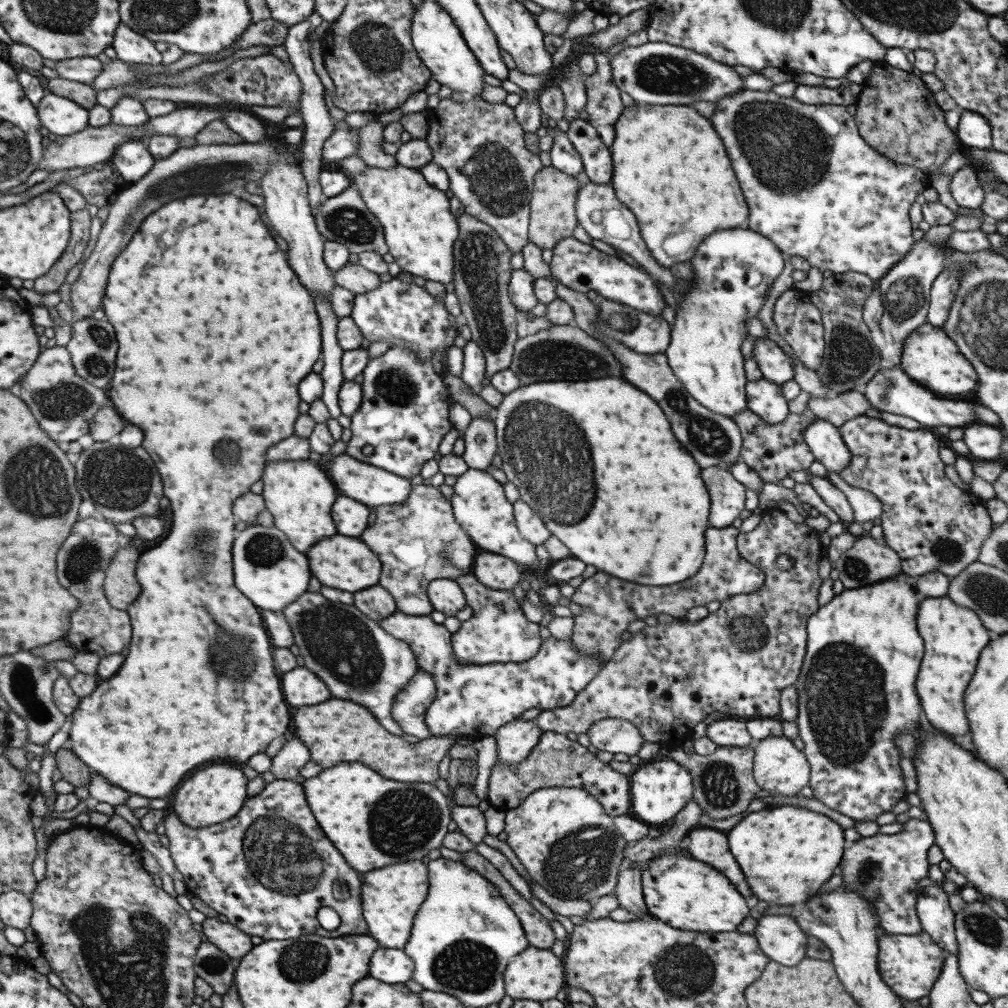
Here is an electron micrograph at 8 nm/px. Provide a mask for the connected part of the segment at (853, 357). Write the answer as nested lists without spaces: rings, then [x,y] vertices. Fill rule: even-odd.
[[[848,271],[824,278],[818,291],[808,293],[821,312],[826,347],[822,364],[815,373],[832,395],[852,391],[860,384],[867,384],[881,368],[881,354],[872,342],[870,330],[863,319],[866,299],[875,287],[876,282],[868,275]]]

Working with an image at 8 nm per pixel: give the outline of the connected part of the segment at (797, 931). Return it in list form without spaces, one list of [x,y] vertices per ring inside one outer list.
[[[764,916],[758,922],[758,942],[762,952],[784,966],[796,966],[804,956],[806,956],[806,939],[803,928],[797,923],[795,918],[790,916]]]

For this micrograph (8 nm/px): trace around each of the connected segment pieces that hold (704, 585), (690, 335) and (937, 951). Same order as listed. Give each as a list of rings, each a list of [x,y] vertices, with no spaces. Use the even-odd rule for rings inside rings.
[[[728,525],[726,528],[708,528],[706,530],[706,558],[696,576],[674,584],[674,586],[640,586],[624,580],[616,580],[604,572],[586,578],[571,597],[571,601],[580,605],[581,614],[573,616],[572,645],[582,653],[599,654],[602,664],[610,660],[618,647],[622,645],[623,632],[630,622],[644,620],[649,616],[667,614],[675,620],[682,620],[688,610],[696,606],[705,606],[710,602],[724,603],[737,595],[755,592],[764,584],[764,574],[757,566],[750,564],[740,556],[737,549],[739,528]]]
[[[732,228],[714,232],[708,236],[696,249],[691,258],[695,278],[693,291],[684,292],[679,300],[678,310],[675,310],[674,324],[671,326],[671,341],[665,355],[671,366],[673,374],[684,384],[684,388],[706,408],[732,418],[741,410],[747,408],[745,388],[748,380],[745,374],[745,358],[742,355],[742,343],[749,336],[747,331],[747,318],[756,318],[774,284],[784,268],[785,255],[778,247],[758,232],[750,229]],[[758,272],[760,282],[750,286],[750,274]]]
[[[880,934],[878,939],[880,954],[878,954],[878,968],[882,972],[882,980],[905,1001],[918,1001],[923,996],[929,996],[931,988],[939,979],[946,952],[928,934]]]

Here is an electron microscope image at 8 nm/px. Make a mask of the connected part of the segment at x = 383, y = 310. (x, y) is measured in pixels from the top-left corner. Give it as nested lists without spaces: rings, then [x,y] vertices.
[[[398,276],[381,282],[376,290],[356,294],[351,317],[366,340],[386,341],[390,347],[407,348],[423,361],[431,360],[434,352],[446,353],[446,348],[454,346],[454,339],[460,335],[461,320],[447,311],[444,299],[434,299],[425,287],[414,282],[404,283]]]

